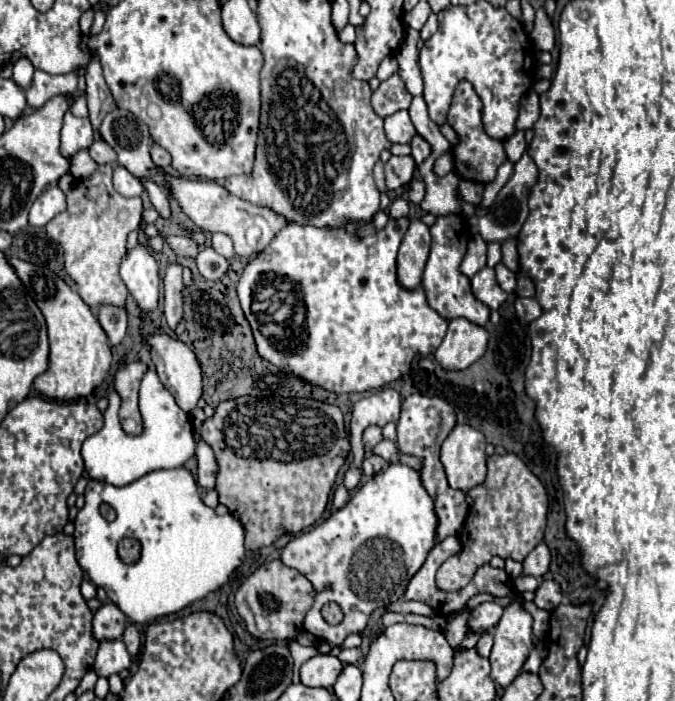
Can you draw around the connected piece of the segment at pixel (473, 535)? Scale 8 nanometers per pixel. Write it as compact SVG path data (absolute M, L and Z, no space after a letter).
M515 454L489 456L487 468L489 468L487 480L481 486L475 486L467 492L475 500L473 506L469 508L461 532L457 534L461 542L461 552L447 558L437 570L435 582L439 590L453 592L467 586L475 570L487 564L493 556L501 556L503 560L513 558L517 562L523 562L525 544L529 554L543 540L549 498L539 478Z

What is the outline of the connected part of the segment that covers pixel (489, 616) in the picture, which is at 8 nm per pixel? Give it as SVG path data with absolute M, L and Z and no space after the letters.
M483 602L477 608L471 610L469 618L469 628L473 632L489 632L491 628L497 626L499 618L503 616L503 608L495 602Z

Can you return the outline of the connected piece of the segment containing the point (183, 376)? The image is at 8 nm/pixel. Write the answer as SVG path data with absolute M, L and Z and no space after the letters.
M155 334L147 338L147 342L151 344L151 356L153 356L153 364L157 366L159 380L173 394L177 406L189 414L197 406L201 392L203 392L203 376L201 376L201 368L199 368L199 362L193 350L185 346L181 340L171 338L167 334Z

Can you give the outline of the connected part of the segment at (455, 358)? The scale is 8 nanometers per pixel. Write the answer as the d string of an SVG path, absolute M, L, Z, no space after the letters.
M455 318L449 322L447 334L437 348L435 358L445 370L463 370L483 356L487 338L487 328L465 318Z

